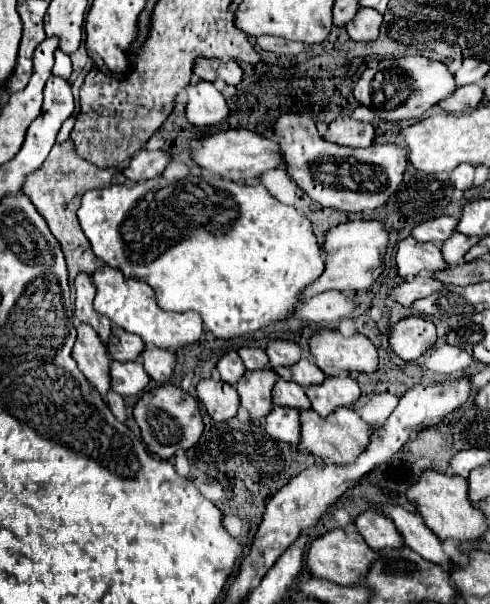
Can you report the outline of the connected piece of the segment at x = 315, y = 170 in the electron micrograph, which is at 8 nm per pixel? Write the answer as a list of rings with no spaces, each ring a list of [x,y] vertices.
[[[286,112],[272,124],[278,134],[284,170],[316,202],[342,212],[364,212],[382,206],[402,182],[406,170],[406,150],[396,144],[372,144],[368,148],[348,148],[322,140],[316,122],[308,114]]]

